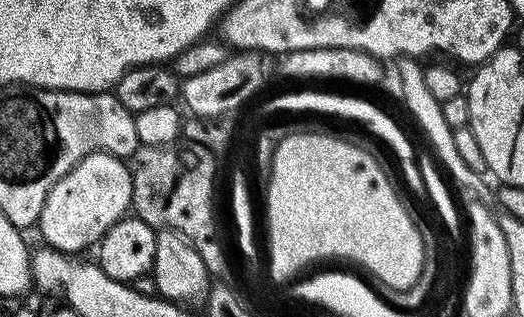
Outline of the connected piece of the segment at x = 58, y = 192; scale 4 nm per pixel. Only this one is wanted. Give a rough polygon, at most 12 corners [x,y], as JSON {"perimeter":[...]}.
{"perimeter":[[122,157],[83,158],[43,202],[48,247],[92,249],[130,211]]}

